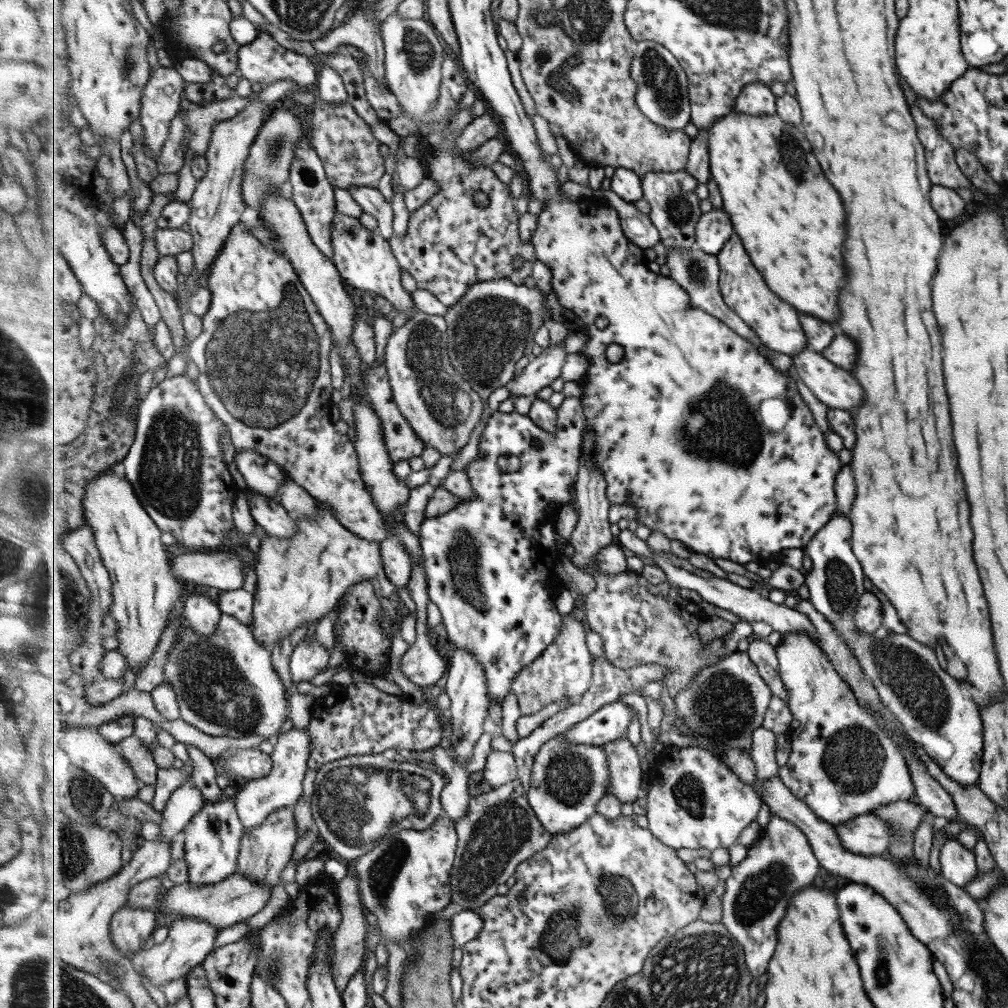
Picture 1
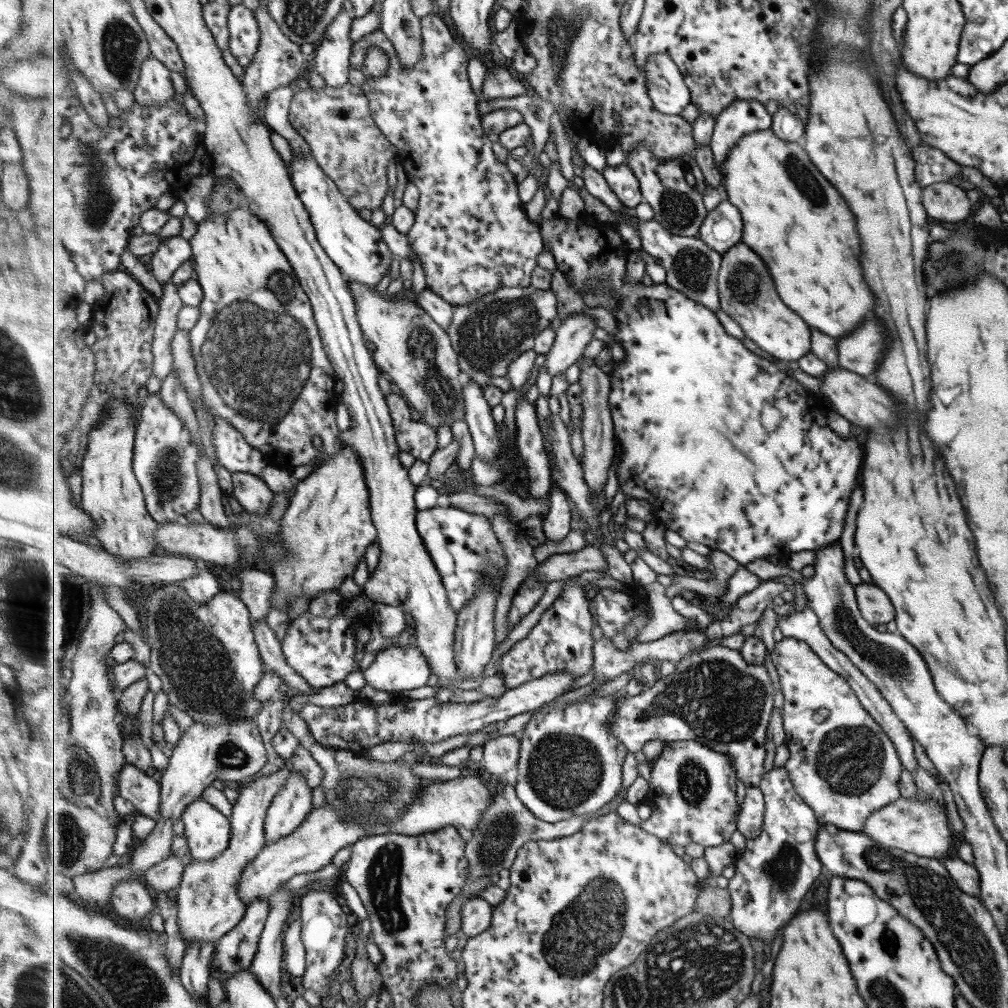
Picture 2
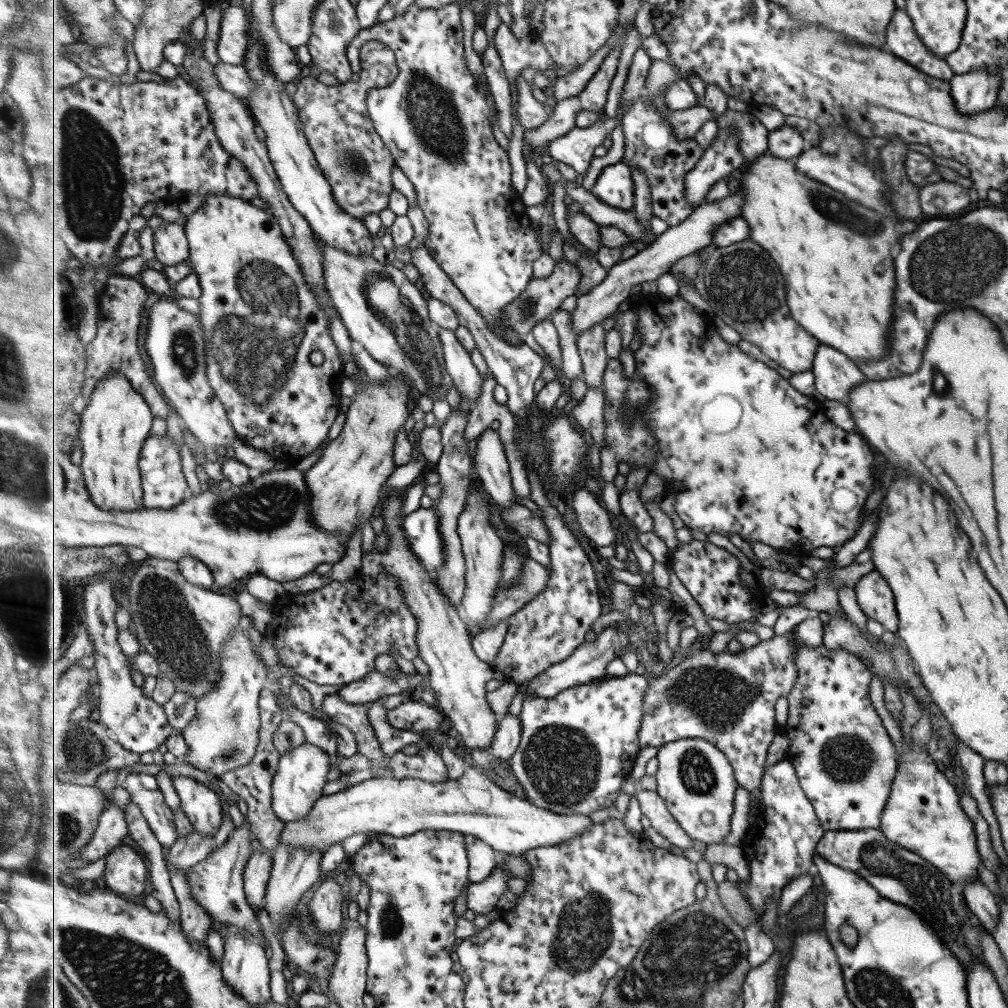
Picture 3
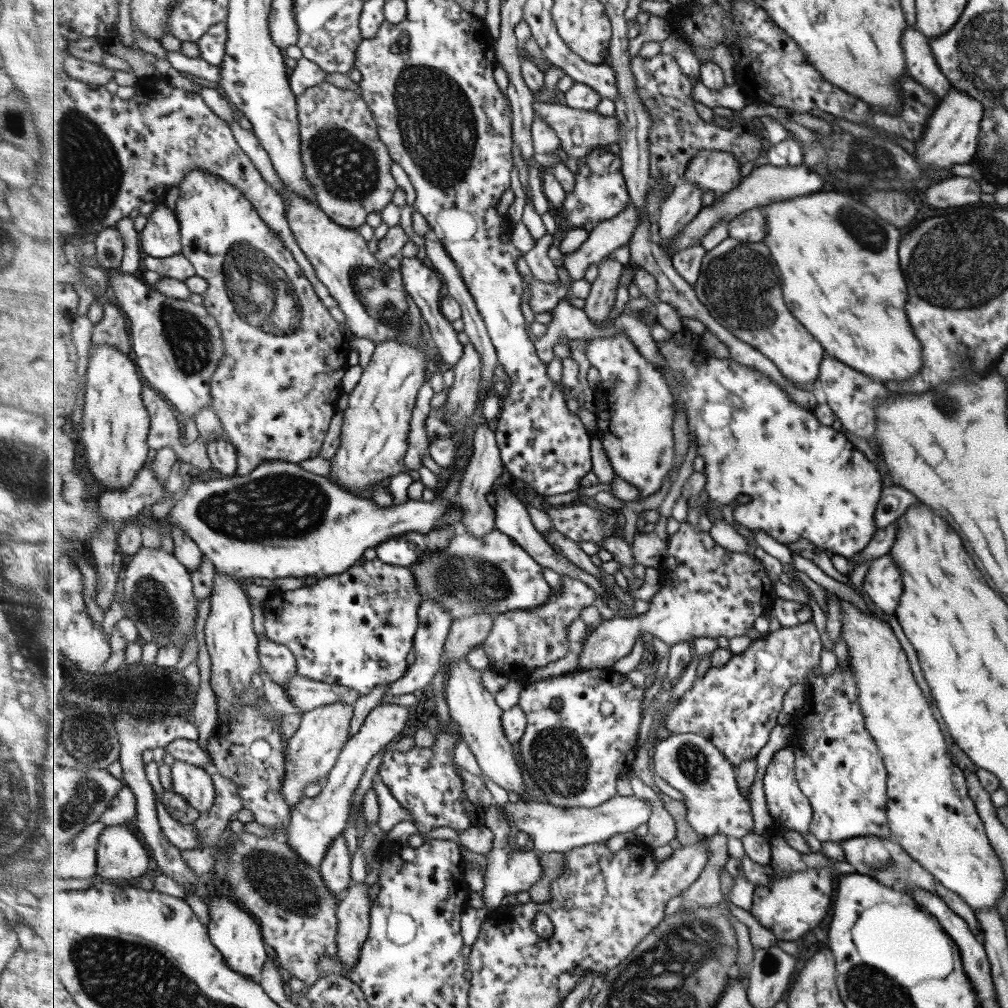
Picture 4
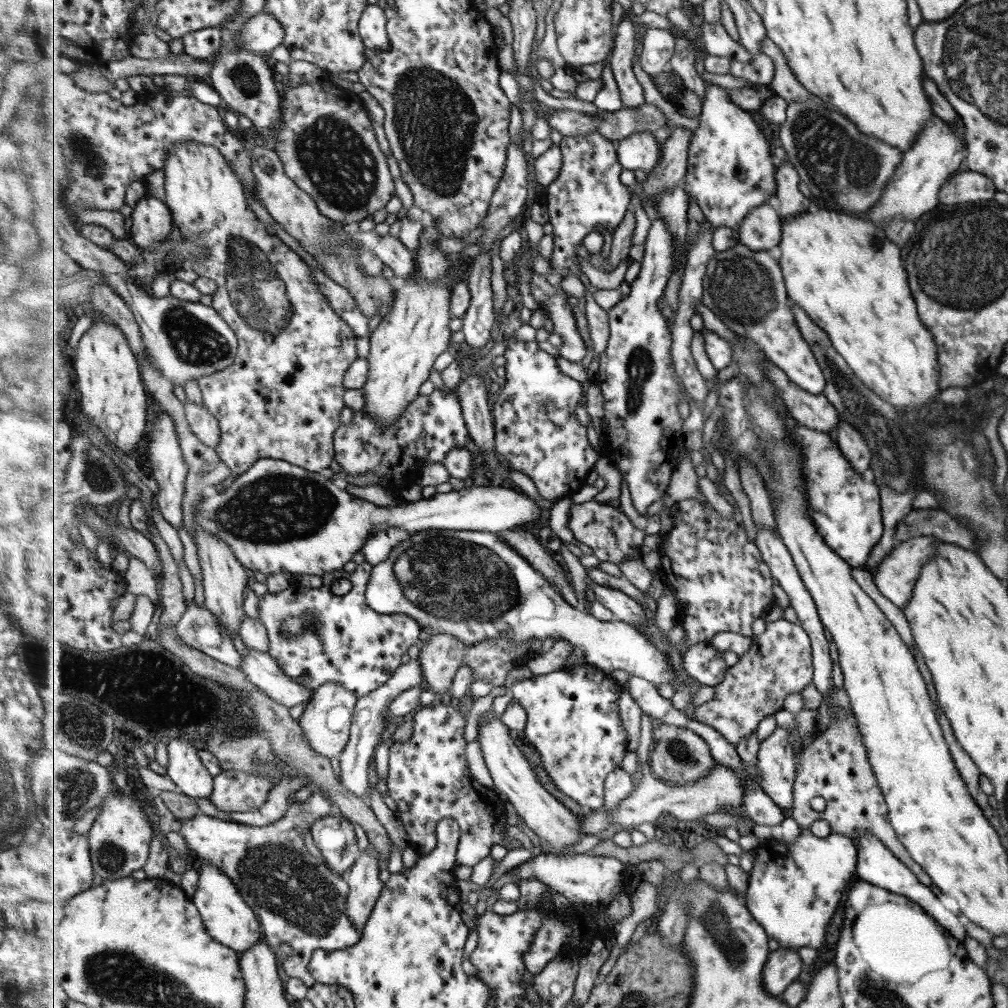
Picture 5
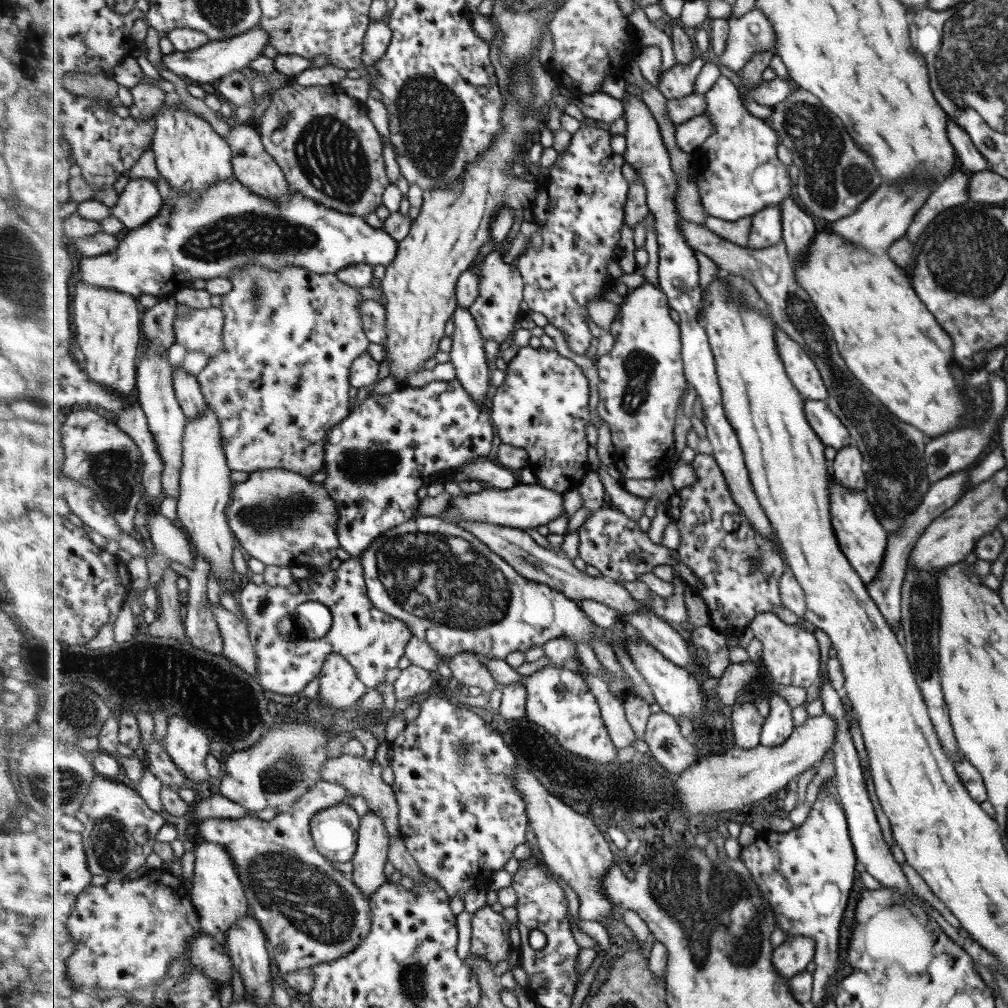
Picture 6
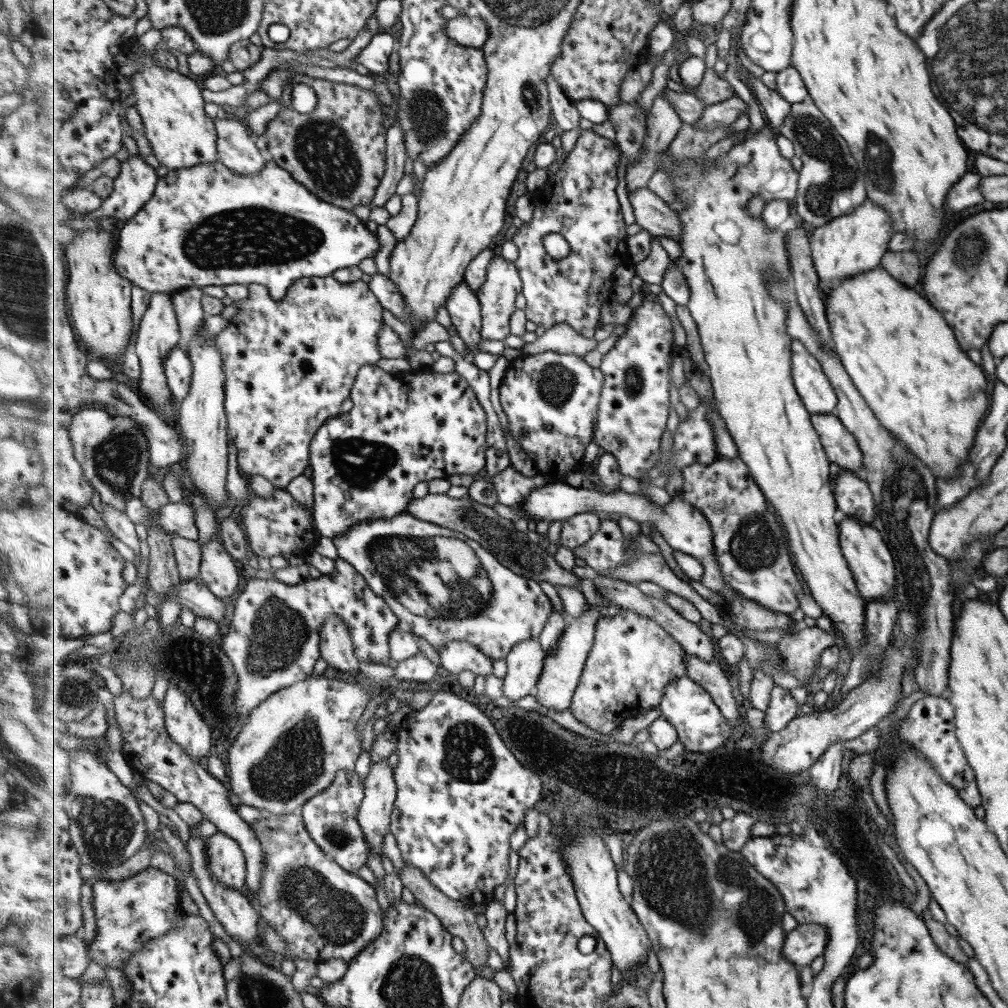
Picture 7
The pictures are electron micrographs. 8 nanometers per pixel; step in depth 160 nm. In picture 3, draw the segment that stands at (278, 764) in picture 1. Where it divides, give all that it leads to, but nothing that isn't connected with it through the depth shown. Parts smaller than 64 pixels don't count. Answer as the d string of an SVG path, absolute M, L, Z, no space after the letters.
M245 819L245 824L234 829L222 847L215 849L205 860L188 870L188 881L195 901L203 906L215 922L225 922L229 927L235 926L251 932L255 940L269 952L270 948L263 937L263 928L257 921L245 892L244 874L254 853L251 851L251 838L255 838L251 822Z

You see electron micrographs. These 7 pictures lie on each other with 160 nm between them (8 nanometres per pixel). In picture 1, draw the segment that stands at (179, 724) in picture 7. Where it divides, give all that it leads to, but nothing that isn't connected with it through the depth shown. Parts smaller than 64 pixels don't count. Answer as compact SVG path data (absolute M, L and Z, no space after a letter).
M219 800L206 804L185 828L185 859L189 869L189 881L198 884L217 885L238 871L238 858L245 836L245 826L239 818L234 800Z

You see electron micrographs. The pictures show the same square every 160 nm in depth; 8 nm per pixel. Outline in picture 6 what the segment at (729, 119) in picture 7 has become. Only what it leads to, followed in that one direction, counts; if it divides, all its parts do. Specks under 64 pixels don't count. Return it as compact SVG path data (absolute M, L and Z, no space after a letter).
M704 113L676 126L676 139L681 150L694 154L714 131L714 122Z

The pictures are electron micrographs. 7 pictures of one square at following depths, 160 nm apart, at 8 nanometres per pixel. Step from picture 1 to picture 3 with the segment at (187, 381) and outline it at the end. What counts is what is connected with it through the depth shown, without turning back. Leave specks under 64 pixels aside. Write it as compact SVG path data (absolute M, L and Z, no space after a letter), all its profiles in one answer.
M166 433L162 436L155 436L150 434L146 438L146 444L143 445L142 460L140 461L140 469L142 470L142 481L144 488L144 505L147 509L174 509L178 504L181 504L186 498L189 497L189 482L185 478L183 472L183 456L181 456L181 448L174 443L170 436Z

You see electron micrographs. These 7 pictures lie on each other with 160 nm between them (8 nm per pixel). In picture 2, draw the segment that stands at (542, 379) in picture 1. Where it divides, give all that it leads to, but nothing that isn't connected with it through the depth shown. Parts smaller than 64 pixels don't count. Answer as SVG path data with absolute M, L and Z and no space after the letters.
M583 313L573 314L556 330L553 350L545 357L545 365L551 377L566 372L581 360L583 352L597 330L595 320Z

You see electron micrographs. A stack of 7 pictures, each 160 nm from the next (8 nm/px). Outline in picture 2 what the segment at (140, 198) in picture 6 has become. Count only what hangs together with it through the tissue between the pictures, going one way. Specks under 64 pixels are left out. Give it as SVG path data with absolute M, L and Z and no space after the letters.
M179 234L164 238L159 250L152 254L151 272L159 283L169 283L183 263L193 258L193 253L190 239L186 240Z

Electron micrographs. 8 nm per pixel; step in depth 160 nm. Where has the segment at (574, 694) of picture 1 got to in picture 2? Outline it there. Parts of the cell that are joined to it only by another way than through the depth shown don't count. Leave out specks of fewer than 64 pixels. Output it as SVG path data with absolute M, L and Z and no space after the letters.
M568 583L527 636L514 645L506 646L501 659L506 688L519 688L526 682L543 678L558 670L570 672L574 676L587 676L593 668L595 624L595 616L591 612L585 590L578 583Z

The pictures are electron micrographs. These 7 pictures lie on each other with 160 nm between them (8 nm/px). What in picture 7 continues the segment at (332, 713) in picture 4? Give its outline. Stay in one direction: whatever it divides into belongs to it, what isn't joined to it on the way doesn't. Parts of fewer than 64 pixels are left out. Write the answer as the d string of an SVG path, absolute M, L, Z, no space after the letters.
M330 614L321 629L320 653L331 668L339 672L363 672L346 622L338 614Z

